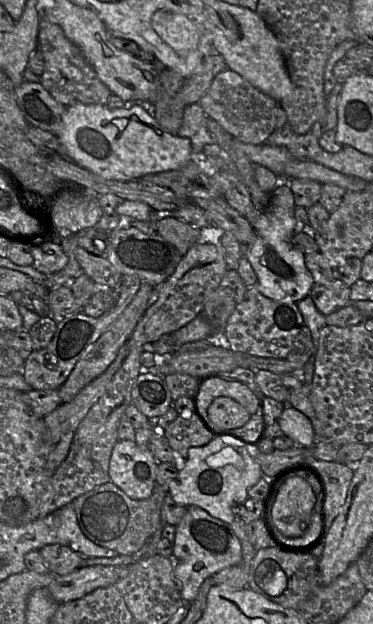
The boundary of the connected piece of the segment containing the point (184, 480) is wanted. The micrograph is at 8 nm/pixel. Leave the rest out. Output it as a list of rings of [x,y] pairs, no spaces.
[[[233,436],[214,437],[203,446],[190,447],[178,476],[168,483],[168,494],[179,505],[197,506],[212,517],[231,524],[235,512],[248,499],[248,490],[263,473],[253,456],[252,447]]]

